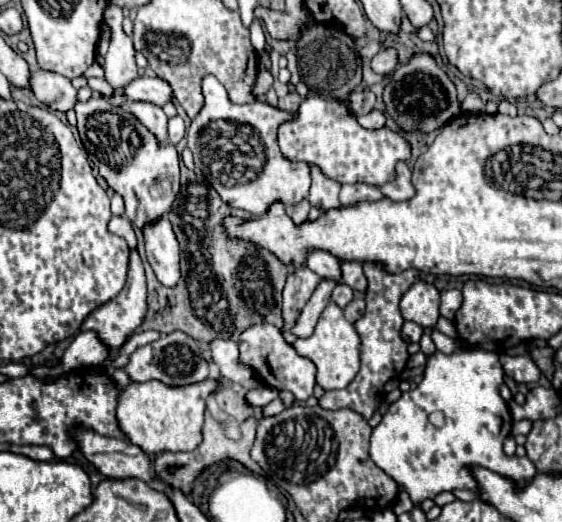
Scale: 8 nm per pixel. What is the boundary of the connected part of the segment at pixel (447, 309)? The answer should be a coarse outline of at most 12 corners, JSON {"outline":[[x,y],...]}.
{"outline":[[457,289],[441,293],[441,315],[453,321],[463,303]]}

